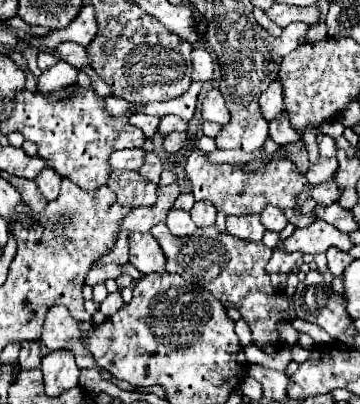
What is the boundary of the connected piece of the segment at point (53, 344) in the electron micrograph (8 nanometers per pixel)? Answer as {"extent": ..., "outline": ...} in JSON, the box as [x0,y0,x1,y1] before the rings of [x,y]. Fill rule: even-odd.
{"extent":[42,307,96,369],"outline":[[[50,307],[42,325],[42,343],[50,349],[70,349],[76,353],[76,365],[80,369],[96,367],[92,355],[80,343],[78,321],[68,313],[66,307]]]}

